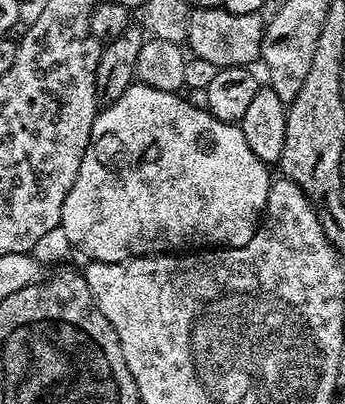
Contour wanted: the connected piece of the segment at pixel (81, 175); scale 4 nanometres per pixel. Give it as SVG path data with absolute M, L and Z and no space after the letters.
M141 84L128 87L120 100L109 103L99 109L98 117L92 124L92 136L88 148L84 152L84 160L80 160L80 172L76 172L76 184L68 192L62 209L62 227L68 235L71 247L87 259L95 262L123 262L129 258L140 258L148 254L163 252L186 252L191 248L229 248L243 246L252 240L258 230L259 221L265 211L272 174L269 174L267 163L260 161L256 152L248 148L248 140L244 140L241 125L232 122L221 122L212 116L209 110L201 105L193 106L182 99L181 93L169 94L156 88L148 88Z

